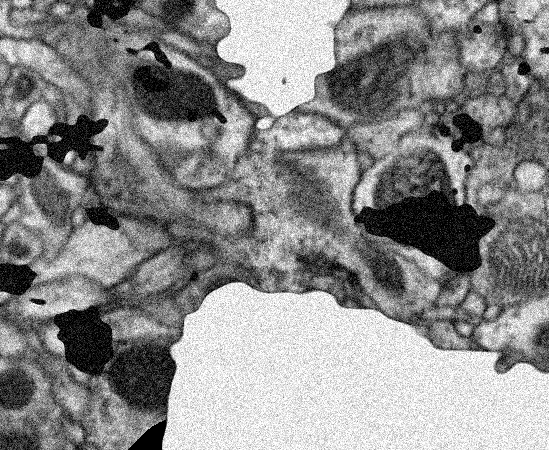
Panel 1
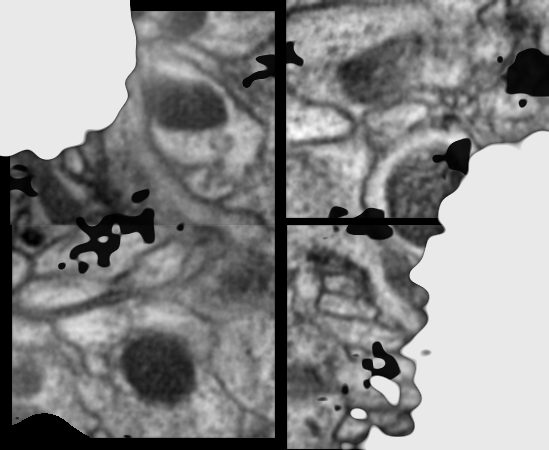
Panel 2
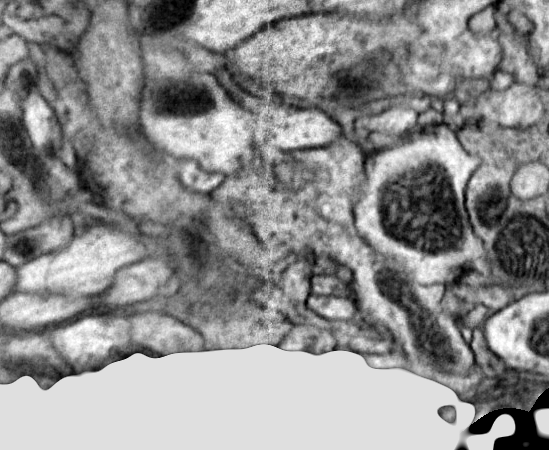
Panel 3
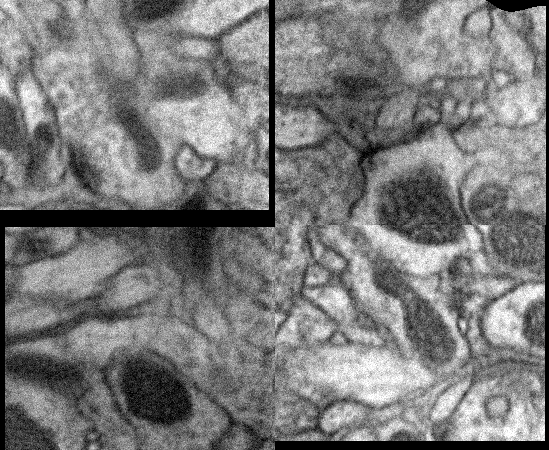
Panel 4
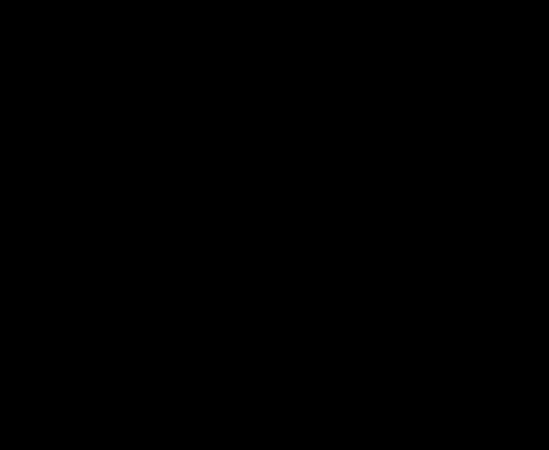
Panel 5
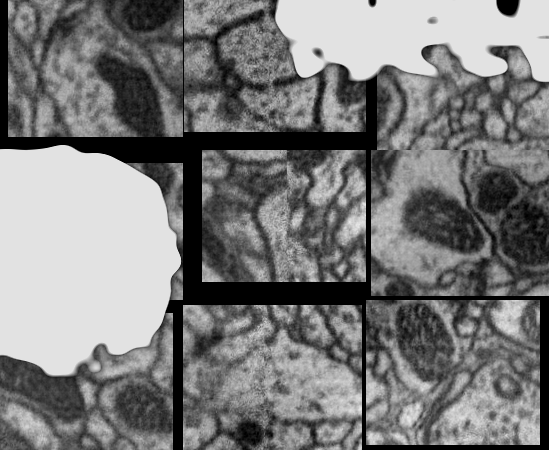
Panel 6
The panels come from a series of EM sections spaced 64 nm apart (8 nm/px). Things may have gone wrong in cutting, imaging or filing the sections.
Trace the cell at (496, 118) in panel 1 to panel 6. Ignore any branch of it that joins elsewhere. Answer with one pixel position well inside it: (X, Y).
(542, 115)

